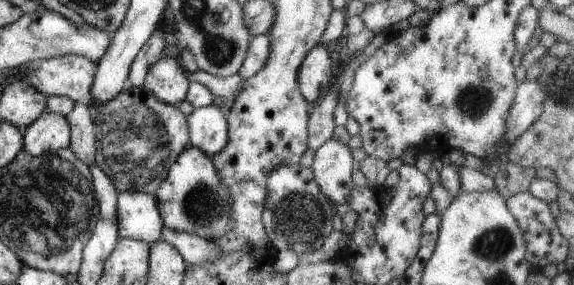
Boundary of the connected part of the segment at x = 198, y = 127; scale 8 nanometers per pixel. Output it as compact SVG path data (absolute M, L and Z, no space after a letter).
M210 104L194 108L187 117L190 145L201 149L206 155L219 154L228 143L229 125L226 112Z

